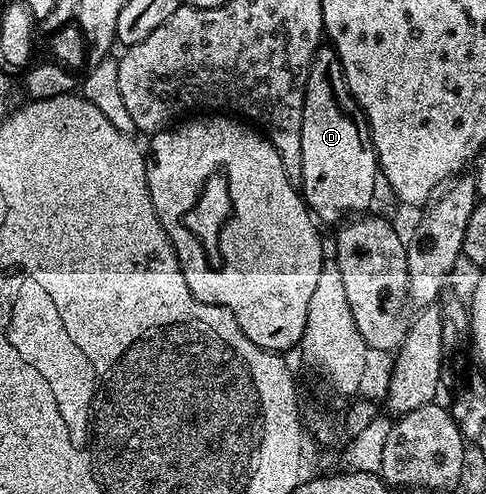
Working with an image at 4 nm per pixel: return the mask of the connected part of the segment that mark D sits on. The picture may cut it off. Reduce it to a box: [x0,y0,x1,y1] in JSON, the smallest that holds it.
[301,44,379,223]

